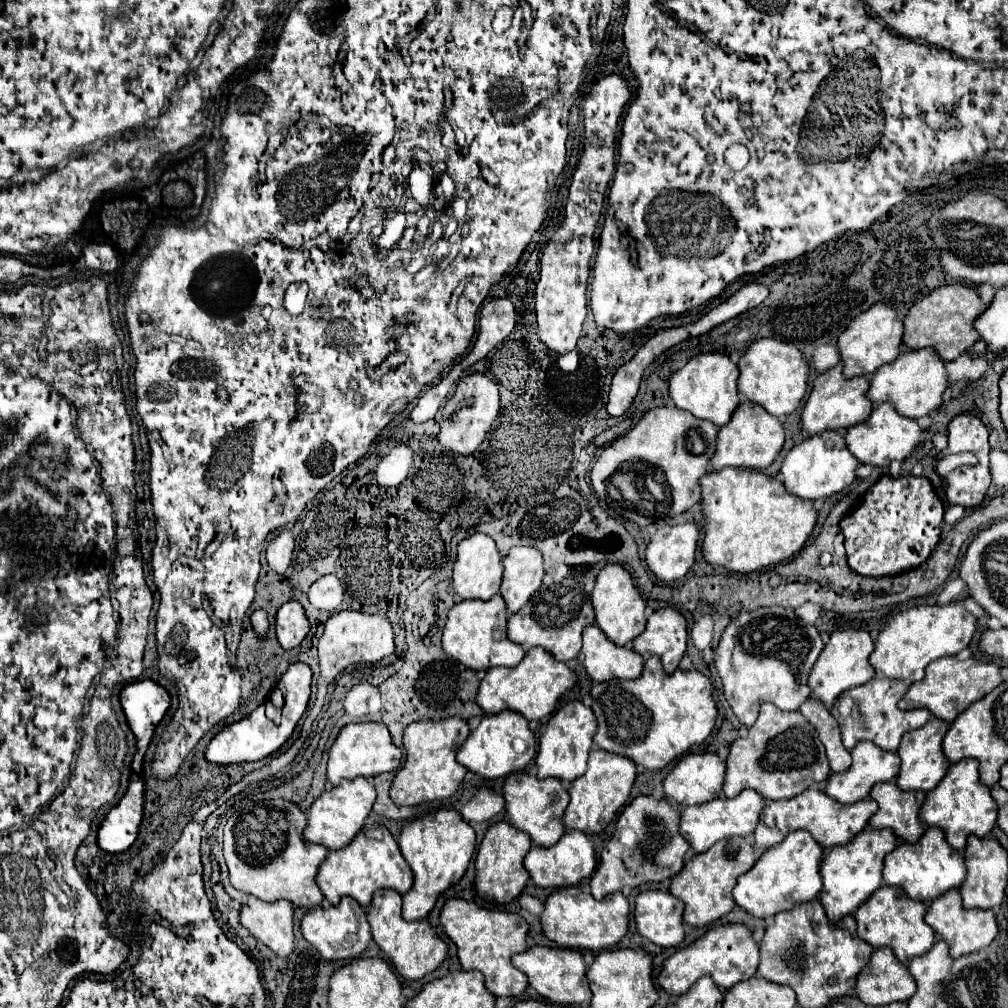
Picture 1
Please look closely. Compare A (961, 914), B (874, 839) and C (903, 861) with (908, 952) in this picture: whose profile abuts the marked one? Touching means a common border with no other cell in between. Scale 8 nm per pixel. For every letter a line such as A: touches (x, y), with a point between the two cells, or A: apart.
A: touches (929, 924)
B: touches (867, 899)
C: touches (905, 893)

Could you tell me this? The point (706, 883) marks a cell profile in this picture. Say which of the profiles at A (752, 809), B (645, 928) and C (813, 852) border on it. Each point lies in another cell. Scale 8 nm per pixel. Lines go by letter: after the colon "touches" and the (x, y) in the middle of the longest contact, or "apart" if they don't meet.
A: touches (720, 840)
B: touches (683, 904)
C: touches (736, 882)

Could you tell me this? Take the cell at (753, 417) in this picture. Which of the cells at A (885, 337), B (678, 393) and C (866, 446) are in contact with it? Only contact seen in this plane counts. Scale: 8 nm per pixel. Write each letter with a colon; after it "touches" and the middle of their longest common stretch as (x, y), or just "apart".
A: apart
B: touches (732, 414)
C: apart

